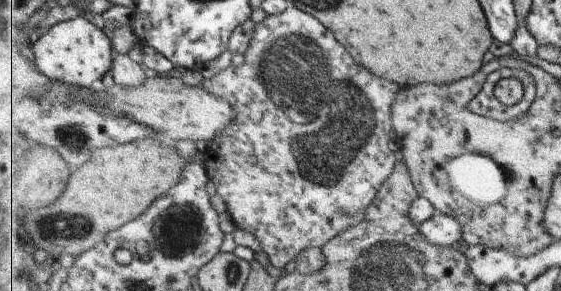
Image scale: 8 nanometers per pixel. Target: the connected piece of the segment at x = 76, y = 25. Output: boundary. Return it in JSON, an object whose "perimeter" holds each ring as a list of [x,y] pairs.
{"perimeter":[[[76,17],[68,21],[57,23],[52,29],[42,33],[39,37],[32,39],[33,53],[37,69],[50,80],[56,80],[73,86],[86,86],[87,88],[99,84],[102,77],[110,72],[114,63],[115,50],[112,40],[93,23],[89,23],[83,17]]]}

